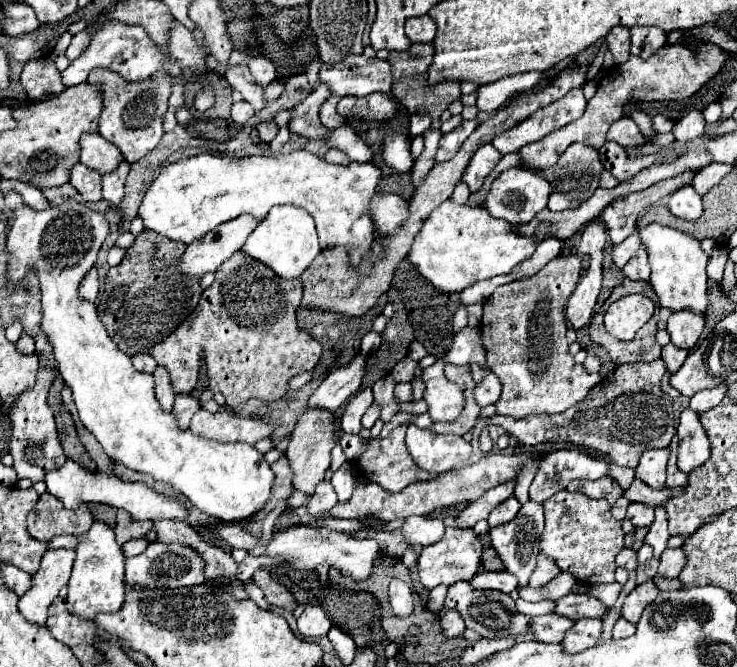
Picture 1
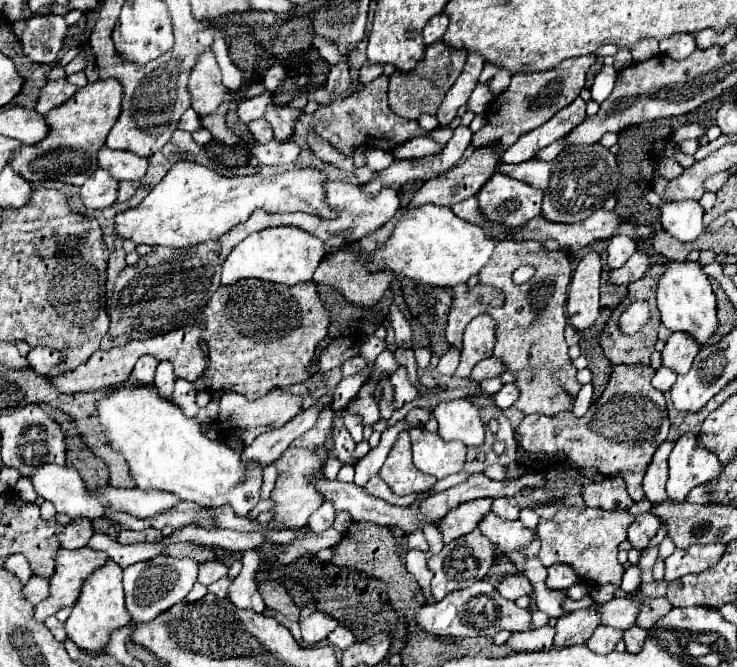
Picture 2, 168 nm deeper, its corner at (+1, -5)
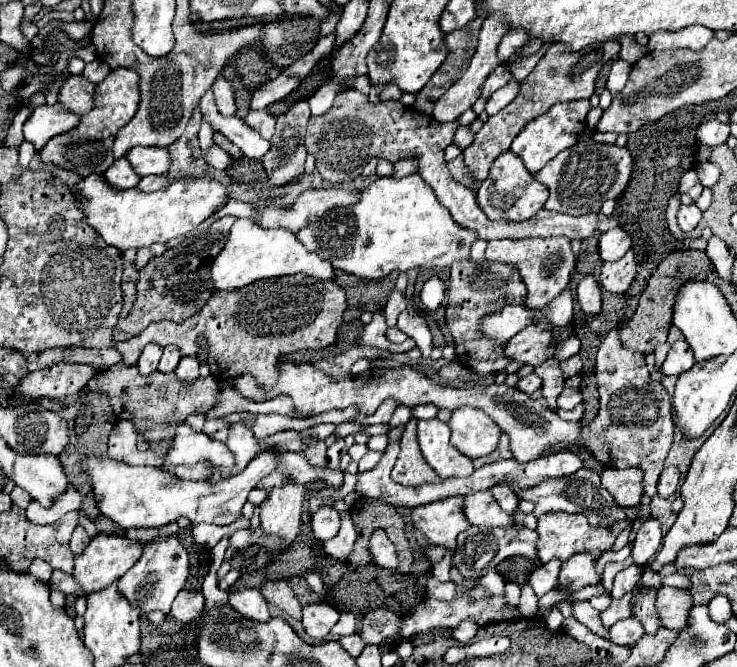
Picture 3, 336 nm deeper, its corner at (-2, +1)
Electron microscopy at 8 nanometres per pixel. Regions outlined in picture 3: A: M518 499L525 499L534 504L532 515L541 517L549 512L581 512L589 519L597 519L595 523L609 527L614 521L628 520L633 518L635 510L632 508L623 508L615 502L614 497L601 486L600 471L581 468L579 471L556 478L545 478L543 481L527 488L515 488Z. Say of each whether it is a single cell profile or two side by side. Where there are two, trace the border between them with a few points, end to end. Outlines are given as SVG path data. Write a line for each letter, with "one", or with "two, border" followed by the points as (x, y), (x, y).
A: one

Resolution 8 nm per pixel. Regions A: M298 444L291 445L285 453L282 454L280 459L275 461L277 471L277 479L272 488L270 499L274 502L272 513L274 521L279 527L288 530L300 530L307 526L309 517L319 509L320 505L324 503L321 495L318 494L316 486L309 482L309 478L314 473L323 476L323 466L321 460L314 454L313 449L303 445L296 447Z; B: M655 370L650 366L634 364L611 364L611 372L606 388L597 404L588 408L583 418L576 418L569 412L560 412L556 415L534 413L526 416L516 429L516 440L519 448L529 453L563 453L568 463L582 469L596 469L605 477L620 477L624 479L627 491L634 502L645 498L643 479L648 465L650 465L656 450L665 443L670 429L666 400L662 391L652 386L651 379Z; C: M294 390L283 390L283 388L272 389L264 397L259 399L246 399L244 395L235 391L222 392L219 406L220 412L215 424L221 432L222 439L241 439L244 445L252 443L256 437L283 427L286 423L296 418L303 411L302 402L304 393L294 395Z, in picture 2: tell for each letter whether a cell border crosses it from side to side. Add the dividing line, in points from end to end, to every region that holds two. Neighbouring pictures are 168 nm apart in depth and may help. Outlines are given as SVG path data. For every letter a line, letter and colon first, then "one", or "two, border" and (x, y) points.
A: one
B: one
C: one

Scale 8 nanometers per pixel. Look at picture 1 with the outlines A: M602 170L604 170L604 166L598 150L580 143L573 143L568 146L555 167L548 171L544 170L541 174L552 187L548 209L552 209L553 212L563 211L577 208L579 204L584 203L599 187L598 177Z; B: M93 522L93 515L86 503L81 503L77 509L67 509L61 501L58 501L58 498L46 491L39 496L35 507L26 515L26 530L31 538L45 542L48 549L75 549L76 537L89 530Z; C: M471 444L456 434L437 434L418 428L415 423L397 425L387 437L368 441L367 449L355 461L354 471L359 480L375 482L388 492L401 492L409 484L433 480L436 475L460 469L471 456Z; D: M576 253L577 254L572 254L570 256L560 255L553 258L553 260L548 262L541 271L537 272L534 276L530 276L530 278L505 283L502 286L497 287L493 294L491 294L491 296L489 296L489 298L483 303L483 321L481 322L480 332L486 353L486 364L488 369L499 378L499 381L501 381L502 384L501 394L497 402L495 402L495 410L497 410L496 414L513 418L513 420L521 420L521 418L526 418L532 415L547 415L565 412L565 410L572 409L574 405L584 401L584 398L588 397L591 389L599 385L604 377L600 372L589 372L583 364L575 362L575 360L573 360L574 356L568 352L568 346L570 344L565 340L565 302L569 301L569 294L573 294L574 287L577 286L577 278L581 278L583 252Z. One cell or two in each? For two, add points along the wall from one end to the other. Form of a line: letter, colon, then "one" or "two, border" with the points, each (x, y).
A: one
B: two, border (76, 536), (72, 534), (57, 535), (46, 543)
C: two, border (406, 425), (405, 445), (408, 454), (422, 469), (436, 474)
D: one

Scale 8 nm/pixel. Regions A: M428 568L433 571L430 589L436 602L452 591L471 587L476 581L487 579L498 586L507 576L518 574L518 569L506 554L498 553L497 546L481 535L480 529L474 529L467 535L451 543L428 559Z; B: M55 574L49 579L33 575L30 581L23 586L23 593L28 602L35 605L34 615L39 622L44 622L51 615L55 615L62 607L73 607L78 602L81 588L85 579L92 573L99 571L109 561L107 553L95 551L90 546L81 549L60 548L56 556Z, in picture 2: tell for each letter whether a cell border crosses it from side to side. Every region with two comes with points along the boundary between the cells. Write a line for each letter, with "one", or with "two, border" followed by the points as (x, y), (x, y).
A: two, border (498, 553), (487, 570), (486, 577)
B: two, border (49, 579), (48, 595), (35, 606)

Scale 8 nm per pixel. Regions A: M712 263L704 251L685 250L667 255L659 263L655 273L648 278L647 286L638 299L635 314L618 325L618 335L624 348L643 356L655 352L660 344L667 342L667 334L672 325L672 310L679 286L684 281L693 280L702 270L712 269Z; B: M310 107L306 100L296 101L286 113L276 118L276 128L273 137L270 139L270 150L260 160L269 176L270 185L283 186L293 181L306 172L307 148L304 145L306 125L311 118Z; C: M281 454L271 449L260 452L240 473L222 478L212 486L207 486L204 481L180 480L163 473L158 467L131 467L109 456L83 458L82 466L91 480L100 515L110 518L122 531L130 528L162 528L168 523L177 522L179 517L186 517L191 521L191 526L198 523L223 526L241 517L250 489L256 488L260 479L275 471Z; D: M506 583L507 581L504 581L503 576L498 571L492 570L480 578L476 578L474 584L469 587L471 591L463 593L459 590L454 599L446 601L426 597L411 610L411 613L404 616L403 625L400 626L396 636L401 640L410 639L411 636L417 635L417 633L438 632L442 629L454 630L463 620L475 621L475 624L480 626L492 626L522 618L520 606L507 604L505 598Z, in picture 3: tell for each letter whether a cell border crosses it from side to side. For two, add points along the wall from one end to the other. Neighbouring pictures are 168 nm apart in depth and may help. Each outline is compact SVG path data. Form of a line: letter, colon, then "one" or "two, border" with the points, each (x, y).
A: one
B: one
C: one
D: one

